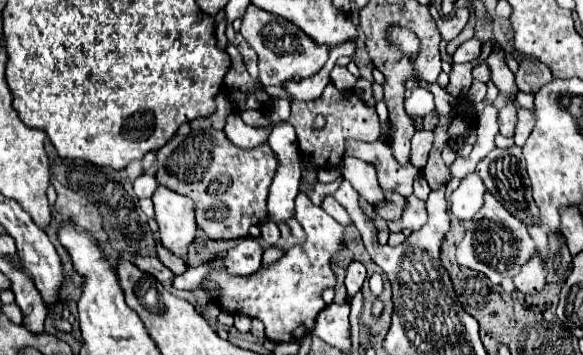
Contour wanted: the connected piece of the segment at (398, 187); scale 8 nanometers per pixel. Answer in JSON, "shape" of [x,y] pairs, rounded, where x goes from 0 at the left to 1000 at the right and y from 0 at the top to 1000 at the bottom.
{"shape":[[[597,397],[593,437],[607,437],[621,454],[631,454],[645,470],[645,499],[652,527],[662,544],[686,544],[693,555],[707,549],[707,510],[714,499],[714,470],[686,470],[672,437],[672,420],[655,397],[621,403],[621,397]]]}

